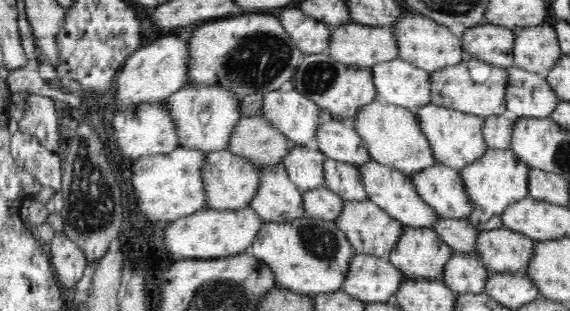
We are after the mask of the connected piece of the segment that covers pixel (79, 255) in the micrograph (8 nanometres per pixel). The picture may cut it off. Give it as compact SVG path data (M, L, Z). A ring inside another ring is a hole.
M62 232L50 242L51 266L61 289L73 287L83 277L87 267L87 258L73 241L69 240Z

